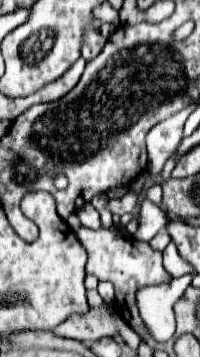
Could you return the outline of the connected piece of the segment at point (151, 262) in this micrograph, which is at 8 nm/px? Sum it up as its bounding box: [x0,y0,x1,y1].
[76,226,171,336]

